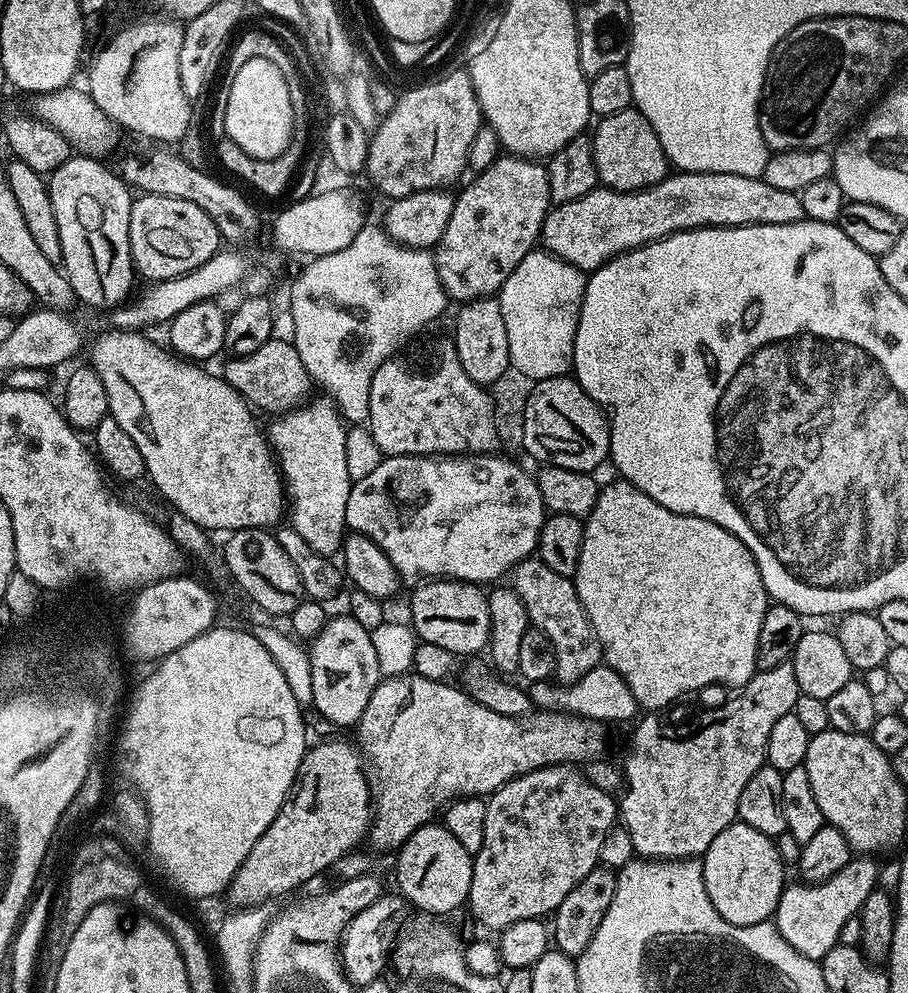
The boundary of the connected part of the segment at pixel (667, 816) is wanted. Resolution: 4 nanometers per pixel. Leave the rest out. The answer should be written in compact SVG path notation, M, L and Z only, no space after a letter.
M787 663L769 672L757 672L751 682L744 685L742 690L737 691L735 696L736 700L726 701L721 708L712 708L709 712L702 713L693 724L680 724L677 728L664 717L664 714L644 714L644 717L642 717L643 715L639 717L640 725L637 726L636 733L632 736L632 749L628 752L628 761L623 761L622 764L626 787L618 800L618 816L622 821L622 826L634 842L637 857L663 858L665 860L703 857L710 842L714 842L714 838L718 838L718 834L722 834L722 830L726 830L726 826L737 823L736 811L738 810L738 798L742 798L742 789L746 787L746 782L750 782L750 778L754 778L758 769L765 767L766 742L770 742L770 729L773 728L774 722L778 722L778 718L792 712L794 702L798 702L801 695L798 682L794 678L792 665Z

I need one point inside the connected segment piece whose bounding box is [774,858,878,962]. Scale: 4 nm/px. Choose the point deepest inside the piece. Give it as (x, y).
(811, 919)

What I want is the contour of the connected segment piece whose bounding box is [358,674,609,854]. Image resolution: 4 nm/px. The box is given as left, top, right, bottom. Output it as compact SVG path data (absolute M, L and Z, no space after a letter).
M417 674L381 679L360 718L358 748L370 772L372 767L371 775L374 777L374 819L370 824L370 841L377 853L395 853L408 841L410 834L414 834L414 830L429 823L436 811L437 815L454 800L487 798L514 777L539 768L555 764L587 766L605 759L609 729L600 720L561 710L536 710L517 719L488 710L469 696L463 687L451 688L448 684L444 680L431 680Z

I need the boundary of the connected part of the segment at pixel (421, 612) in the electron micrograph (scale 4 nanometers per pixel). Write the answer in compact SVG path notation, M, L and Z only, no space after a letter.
M432 578L421 583L412 596L410 627L421 641L433 643L452 653L453 657L483 653L488 647L490 610L485 589L466 580Z

